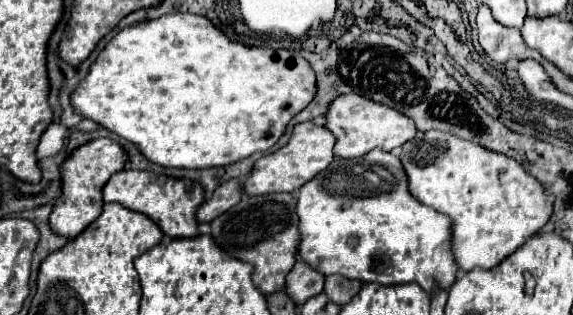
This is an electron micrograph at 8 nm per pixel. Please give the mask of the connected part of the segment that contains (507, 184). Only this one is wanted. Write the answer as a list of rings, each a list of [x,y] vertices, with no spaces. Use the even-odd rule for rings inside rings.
[[[441,130],[419,132],[401,148],[399,158],[409,176],[411,194],[421,200],[421,204],[451,216],[453,252],[461,270],[497,266],[531,234],[539,232],[551,218],[551,194],[543,188],[543,184],[539,184],[539,180],[535,180],[535,176],[531,176],[521,164],[517,164],[517,160],[511,160],[509,156],[501,156],[499,152],[491,152],[487,148],[479,148],[479,144],[471,144],[469,140],[463,140],[455,134],[447,134]]]

